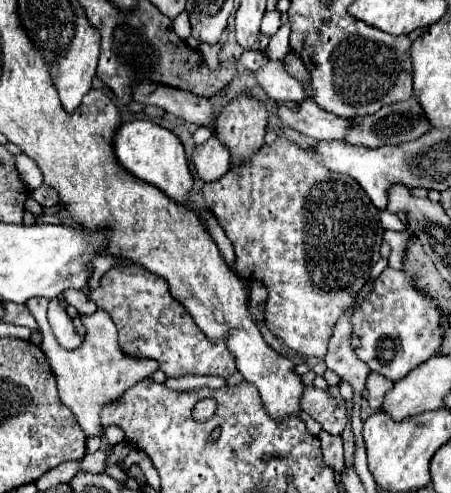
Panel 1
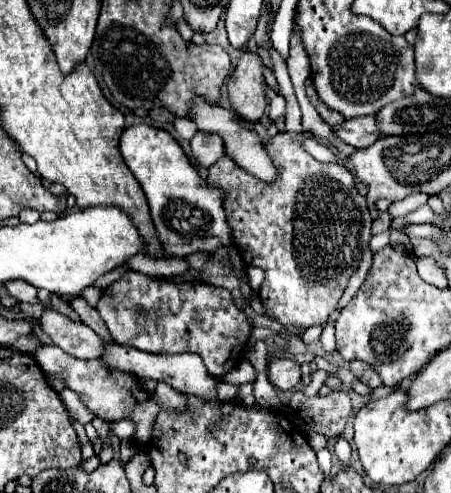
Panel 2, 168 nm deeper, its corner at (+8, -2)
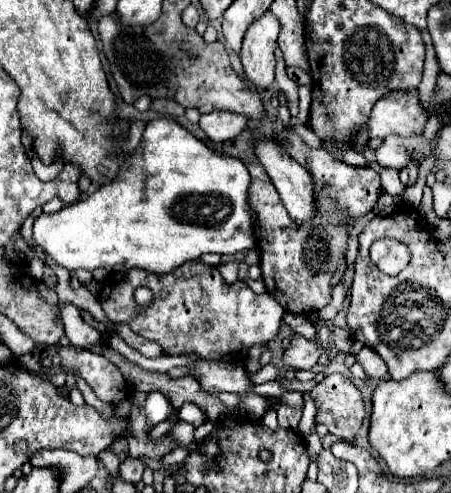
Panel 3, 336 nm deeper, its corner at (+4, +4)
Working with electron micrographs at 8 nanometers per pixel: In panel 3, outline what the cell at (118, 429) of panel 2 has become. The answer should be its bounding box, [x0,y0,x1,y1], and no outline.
[140,392,172,426]

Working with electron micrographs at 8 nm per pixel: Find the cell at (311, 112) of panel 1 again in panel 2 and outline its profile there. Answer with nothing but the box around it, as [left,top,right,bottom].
[334,114,380,148]

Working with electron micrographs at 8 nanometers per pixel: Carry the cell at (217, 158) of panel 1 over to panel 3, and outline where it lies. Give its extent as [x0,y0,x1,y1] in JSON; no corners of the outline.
[200,112,248,144]

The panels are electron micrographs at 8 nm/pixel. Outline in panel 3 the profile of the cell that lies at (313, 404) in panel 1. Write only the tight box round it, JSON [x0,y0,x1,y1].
[312,374,364,440]

